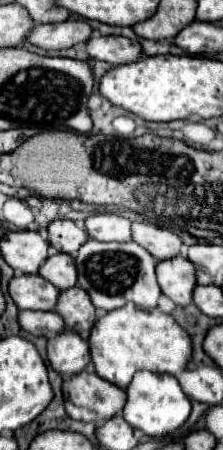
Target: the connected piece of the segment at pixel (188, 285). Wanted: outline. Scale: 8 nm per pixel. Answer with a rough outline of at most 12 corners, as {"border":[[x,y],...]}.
{"border":[[185,256],[161,260],[157,280],[177,306],[193,304],[195,264]]}

